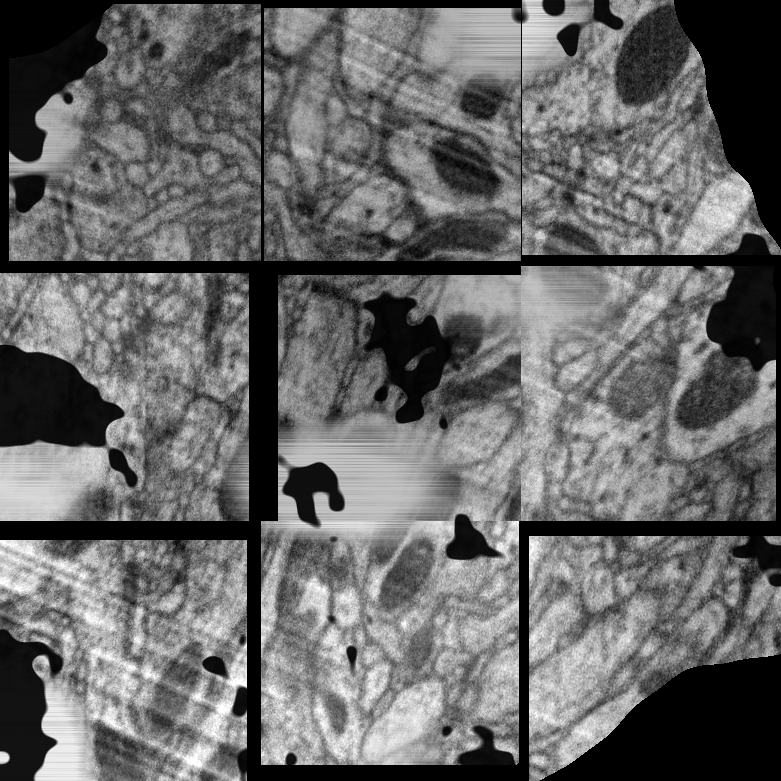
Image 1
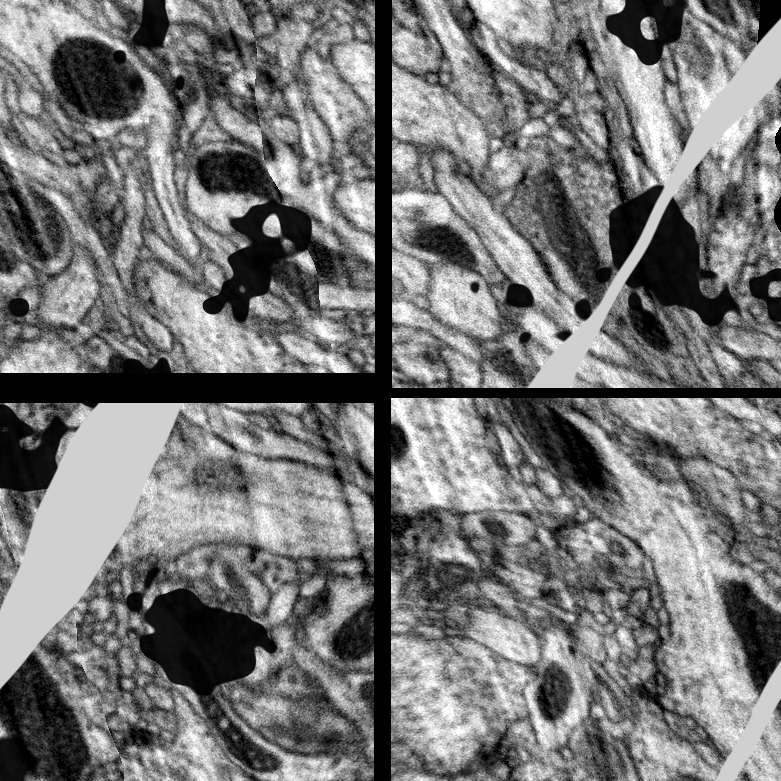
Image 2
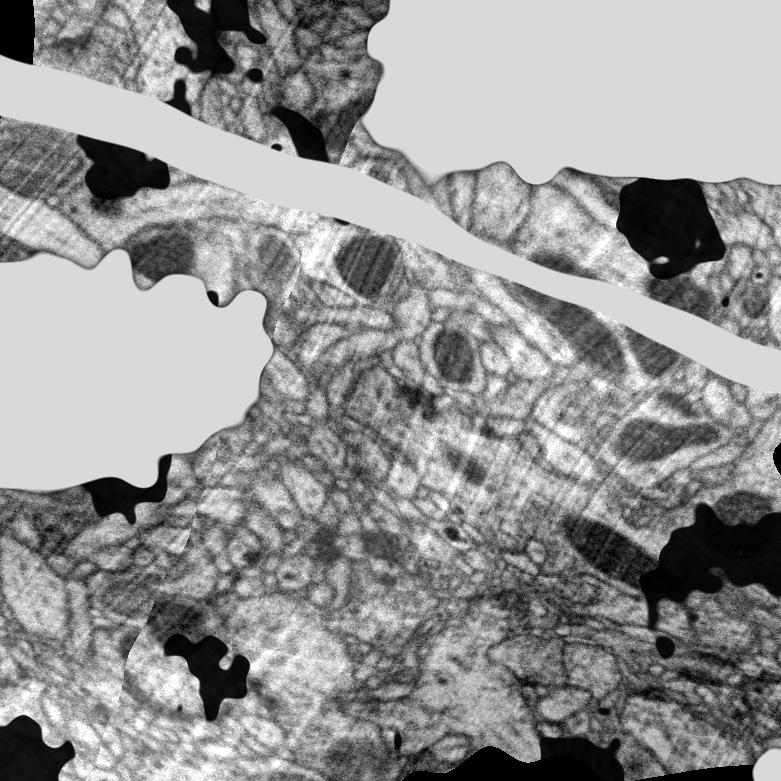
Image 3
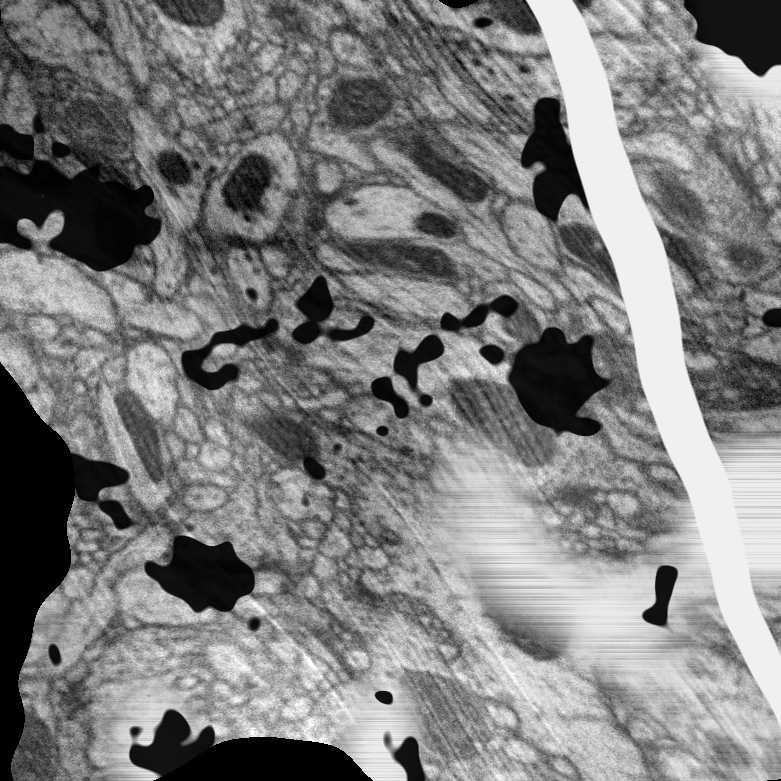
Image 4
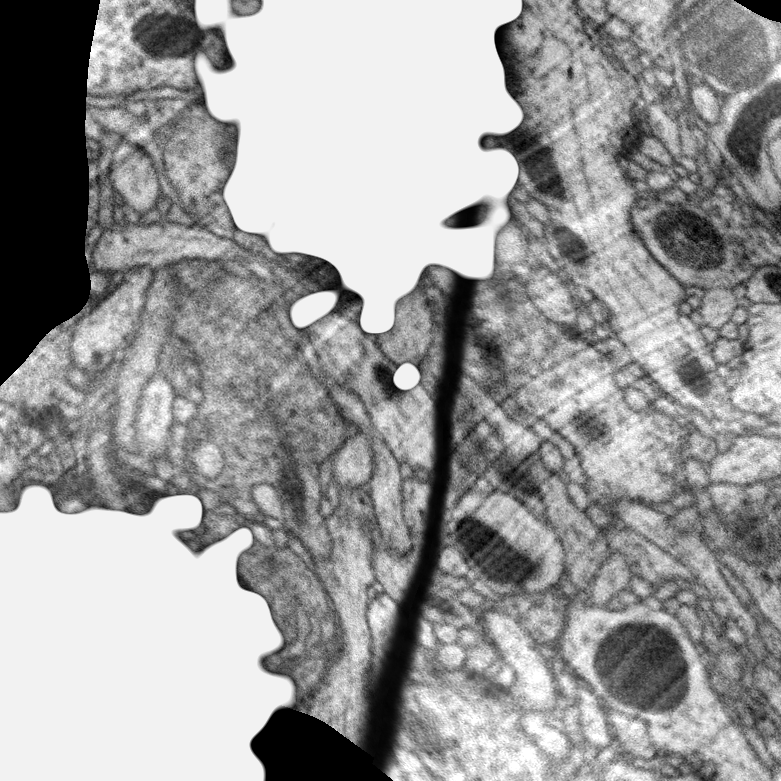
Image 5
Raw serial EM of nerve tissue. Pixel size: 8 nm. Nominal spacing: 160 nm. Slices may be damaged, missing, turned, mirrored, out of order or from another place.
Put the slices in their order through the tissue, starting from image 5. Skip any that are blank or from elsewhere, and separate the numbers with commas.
5, 2, 4, 1, 3

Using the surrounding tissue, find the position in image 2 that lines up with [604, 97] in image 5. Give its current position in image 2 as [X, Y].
[697, 690]

